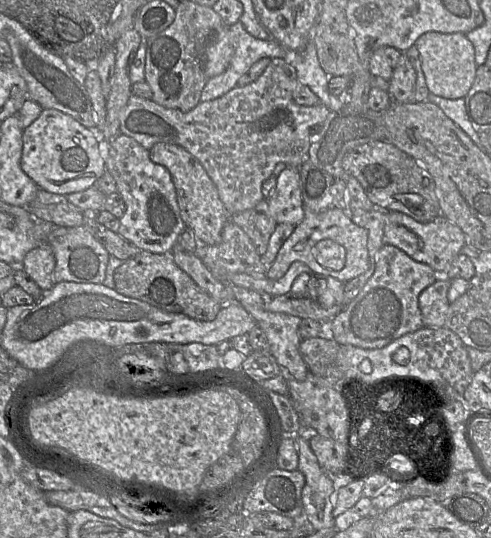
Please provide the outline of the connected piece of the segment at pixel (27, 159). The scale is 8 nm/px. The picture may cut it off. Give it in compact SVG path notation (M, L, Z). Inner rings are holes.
M43 109L39 117L22 133L21 169L40 189L60 195L84 191L104 174L105 143L71 116Z

